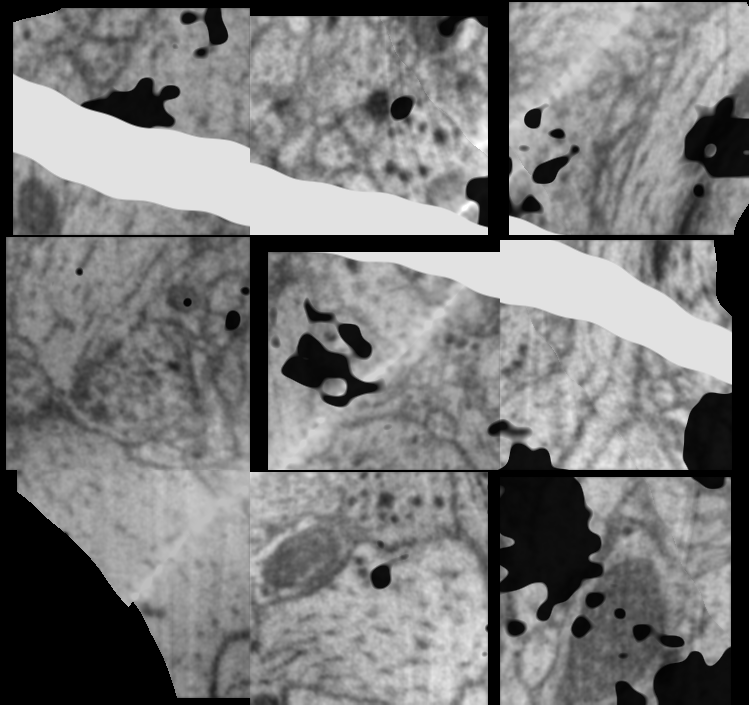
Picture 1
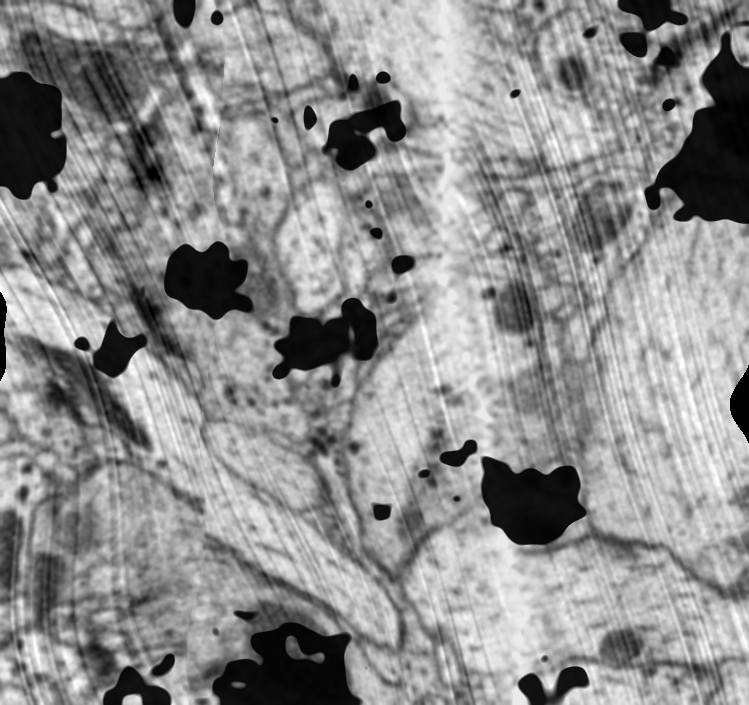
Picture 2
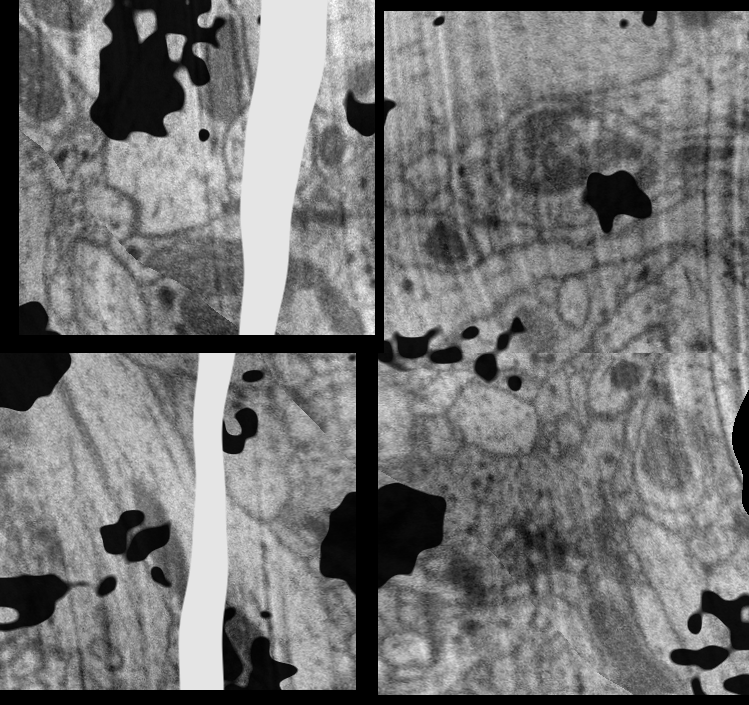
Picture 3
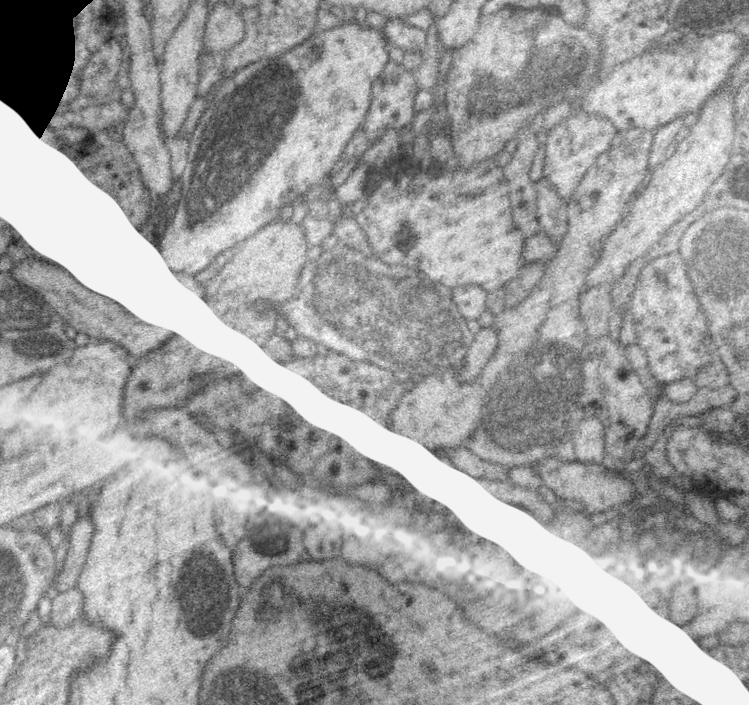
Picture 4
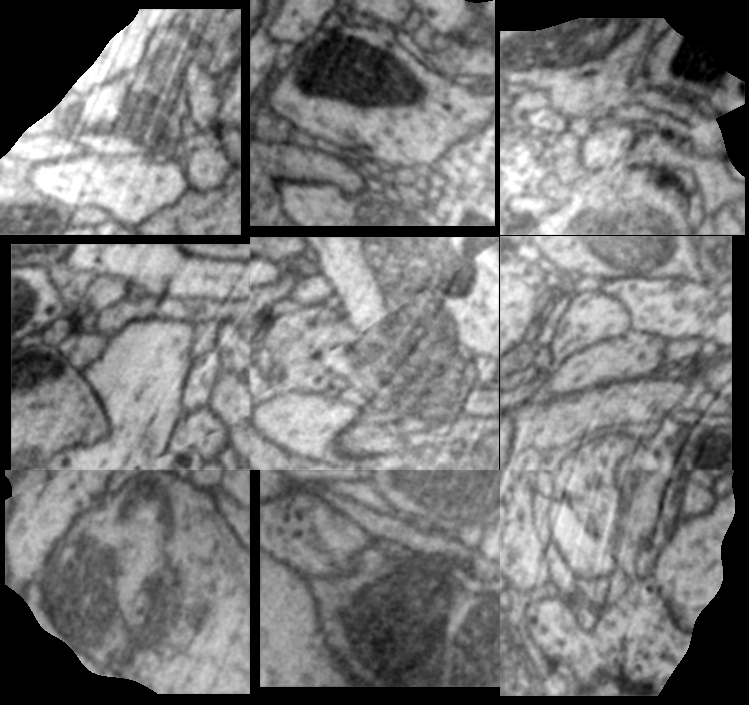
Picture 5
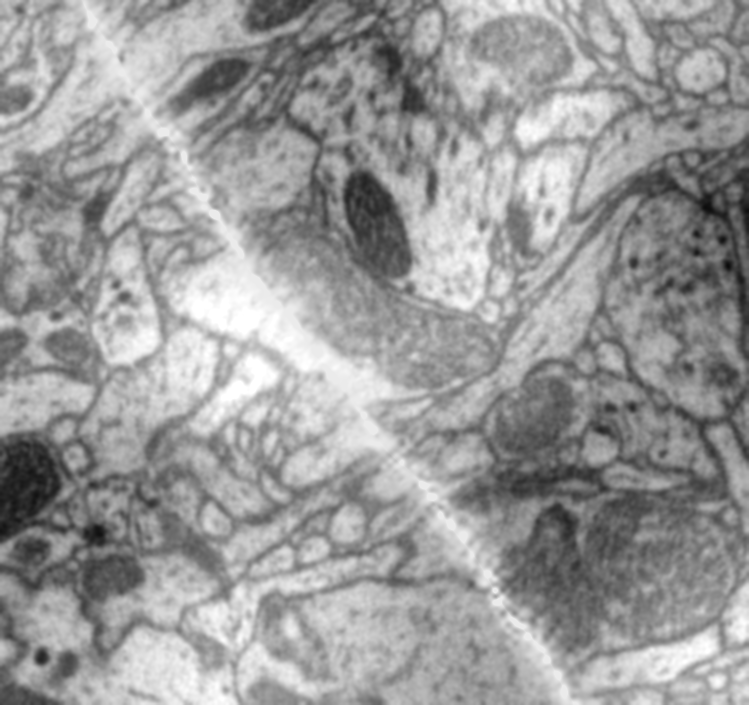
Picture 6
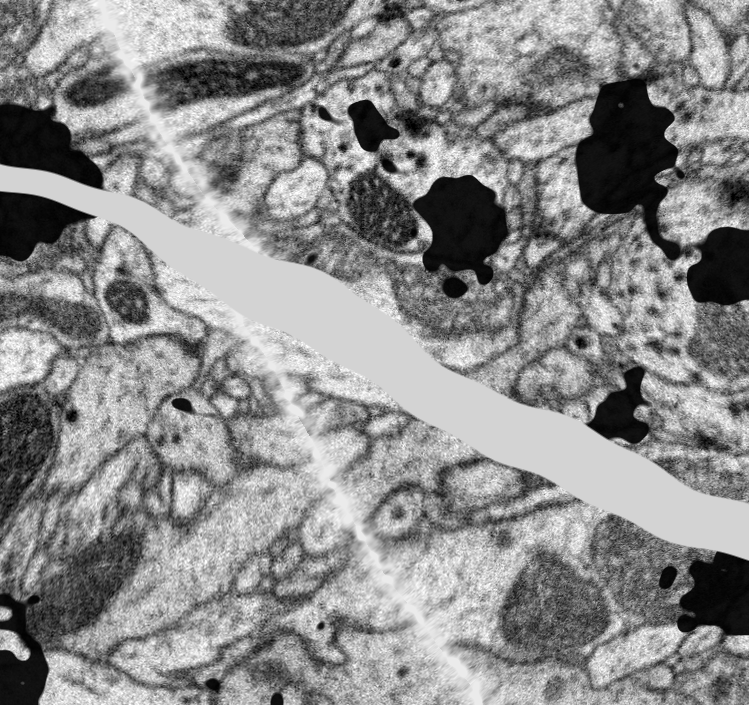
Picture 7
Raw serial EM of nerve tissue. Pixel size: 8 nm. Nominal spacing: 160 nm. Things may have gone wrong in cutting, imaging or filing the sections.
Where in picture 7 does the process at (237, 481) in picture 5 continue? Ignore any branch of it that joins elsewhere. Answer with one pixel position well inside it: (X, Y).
(325, 525)

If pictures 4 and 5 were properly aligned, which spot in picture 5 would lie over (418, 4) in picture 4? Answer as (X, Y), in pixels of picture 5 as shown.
(595, 103)

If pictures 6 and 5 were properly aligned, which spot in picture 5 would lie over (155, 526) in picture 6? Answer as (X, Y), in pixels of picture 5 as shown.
(133, 346)

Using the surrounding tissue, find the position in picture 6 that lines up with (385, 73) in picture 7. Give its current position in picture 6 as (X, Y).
(376, 32)

